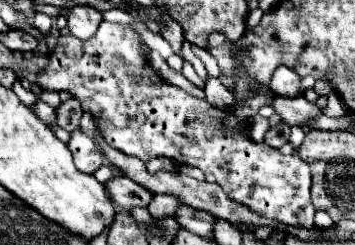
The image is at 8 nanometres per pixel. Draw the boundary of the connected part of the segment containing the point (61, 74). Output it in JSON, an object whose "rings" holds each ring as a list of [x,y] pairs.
{"rings":[[[102,21],[96,35],[88,41],[74,39],[74,35],[60,35],[48,65],[38,75],[38,83],[44,89],[70,91],[82,103],[82,109],[94,117],[104,141],[124,155],[138,157],[144,163],[156,157],[168,157],[178,165],[198,167],[204,173],[212,173],[216,183],[236,203],[286,225],[314,227],[316,209],[310,201],[310,167],[306,167],[306,161],[298,159],[298,155],[282,155],[274,147],[252,141],[246,123],[240,121],[230,109],[212,107],[206,99],[192,97],[184,89],[160,79],[148,59],[144,59],[144,49],[146,43],[132,25]]]}

